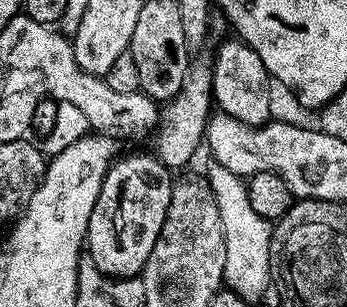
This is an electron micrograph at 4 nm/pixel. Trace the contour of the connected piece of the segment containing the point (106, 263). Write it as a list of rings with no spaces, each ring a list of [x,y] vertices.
[[[154,155],[123,156],[112,163],[111,169],[101,182],[101,194],[93,206],[93,214],[89,214],[85,252],[92,262],[106,276],[116,278],[135,278],[142,273],[149,254],[153,254],[153,246],[161,234],[161,226],[165,222],[165,214],[169,210],[169,198],[173,187],[172,173]]]

